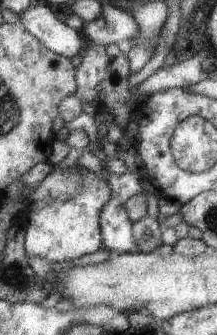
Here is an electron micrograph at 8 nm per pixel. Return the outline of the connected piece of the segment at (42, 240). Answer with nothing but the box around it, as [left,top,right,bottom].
[25,170,113,262]

